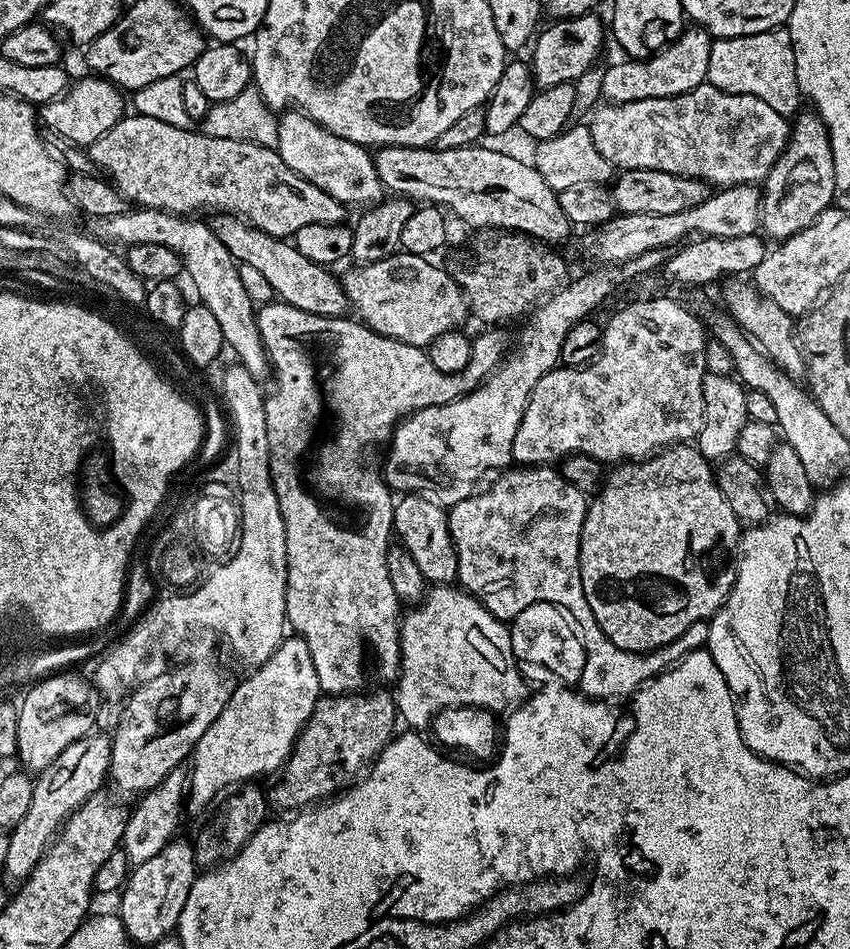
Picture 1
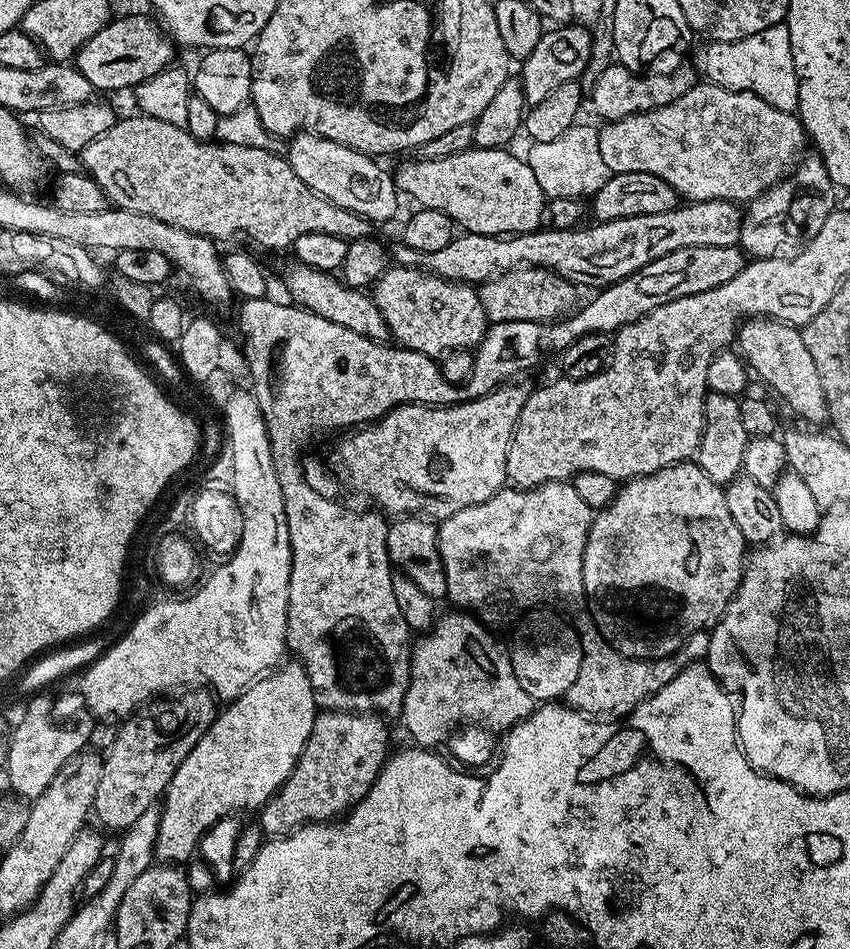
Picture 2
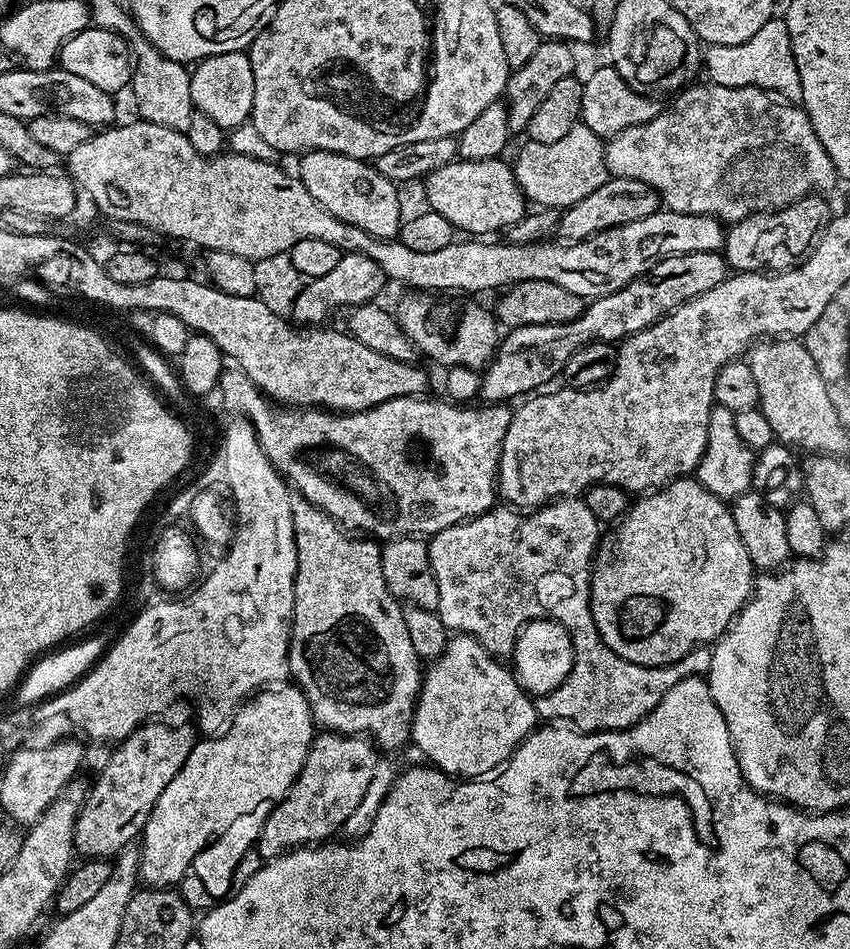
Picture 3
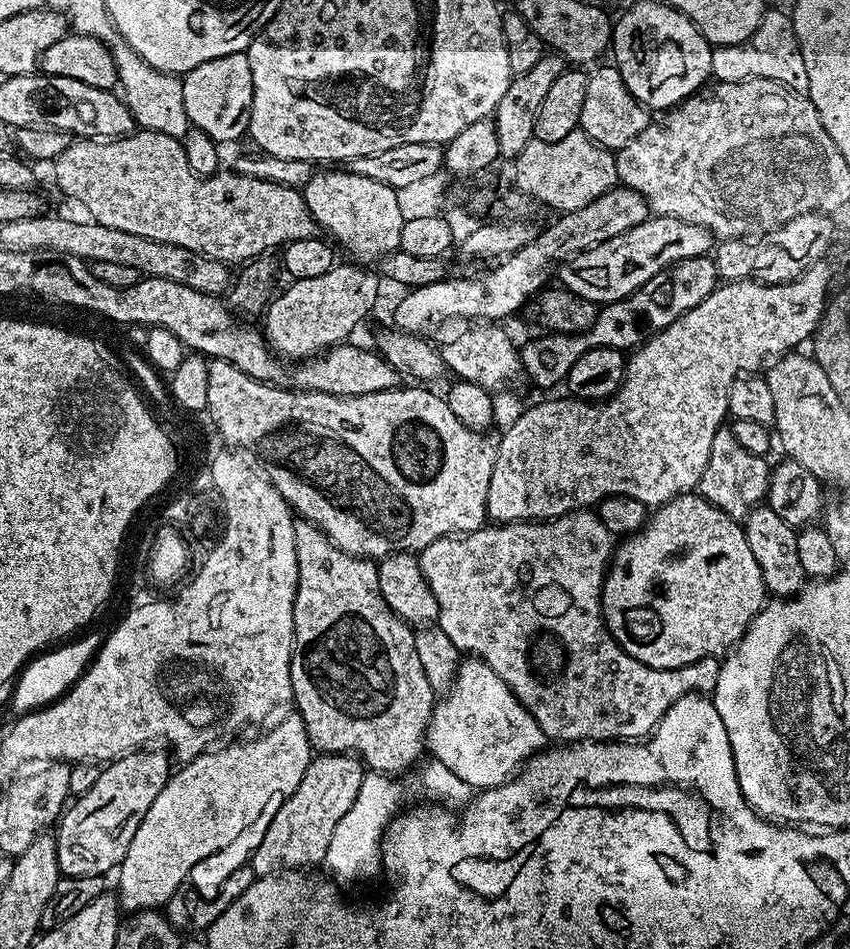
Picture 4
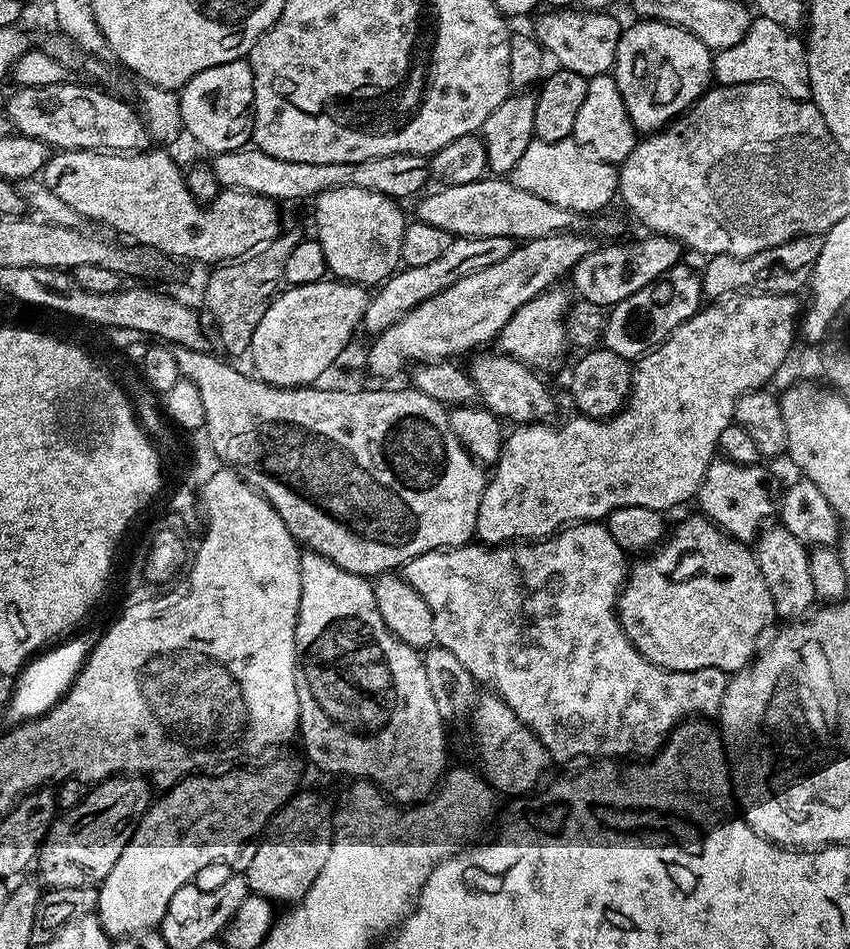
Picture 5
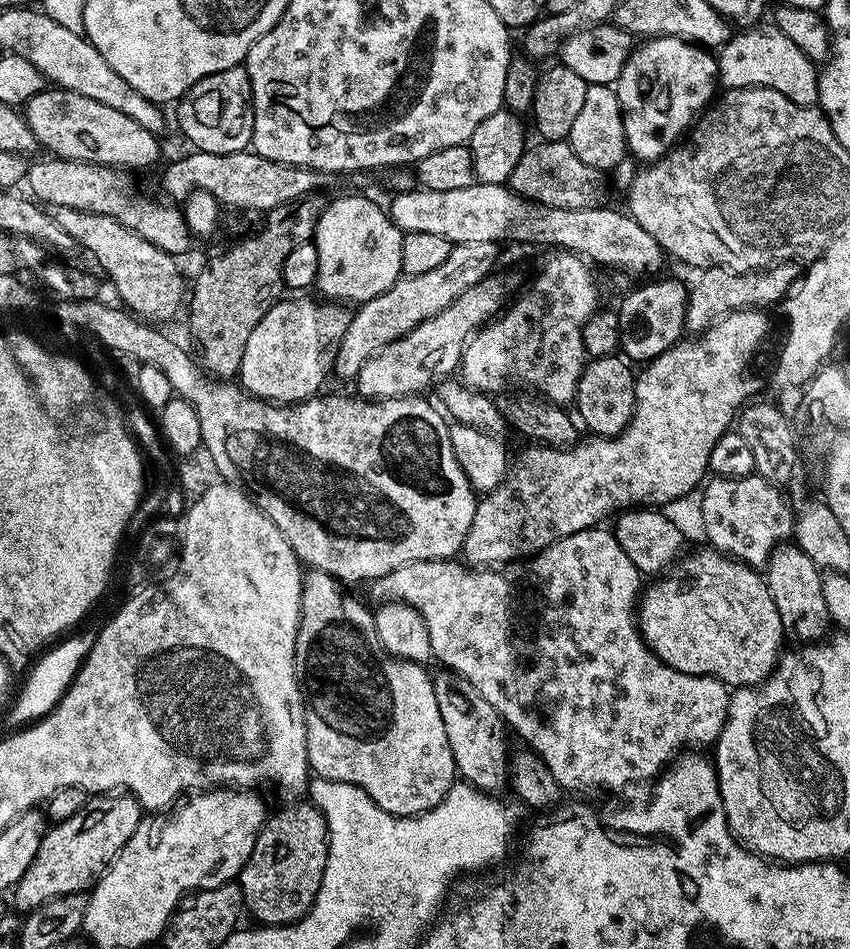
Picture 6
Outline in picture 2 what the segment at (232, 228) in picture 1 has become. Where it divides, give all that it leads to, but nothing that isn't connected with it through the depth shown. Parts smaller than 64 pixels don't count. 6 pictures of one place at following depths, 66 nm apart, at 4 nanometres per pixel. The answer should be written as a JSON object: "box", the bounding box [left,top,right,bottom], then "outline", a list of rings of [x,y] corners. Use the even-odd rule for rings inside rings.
{"box":[284,263,389,342],"outline":[[[297,263],[295,267],[289,270],[284,284],[288,287],[289,294],[293,296],[291,299],[299,307],[330,322],[338,322],[338,326],[346,326],[346,330],[354,330],[354,334],[362,334],[366,338],[381,342],[389,339],[386,318],[367,291],[352,288],[349,284],[345,284],[339,275],[323,272],[317,268],[308,268],[302,263]]]}

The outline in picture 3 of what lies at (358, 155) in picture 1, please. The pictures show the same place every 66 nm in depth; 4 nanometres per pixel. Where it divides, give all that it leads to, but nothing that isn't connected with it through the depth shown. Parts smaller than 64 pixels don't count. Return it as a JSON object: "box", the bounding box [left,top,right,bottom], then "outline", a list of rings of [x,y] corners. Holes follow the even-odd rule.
{"box":[298,150,401,240],"outline":[[[315,150],[305,151],[299,160],[298,175],[301,182],[306,186],[306,190],[310,190],[314,202],[318,202],[323,208],[330,210],[330,214],[334,214],[334,218],[342,218],[342,222],[346,222],[350,226],[358,226],[358,230],[366,230],[366,234],[374,234],[379,240],[393,239],[399,233],[401,221],[398,212],[397,185],[386,179],[369,161],[360,160],[357,156]]]}

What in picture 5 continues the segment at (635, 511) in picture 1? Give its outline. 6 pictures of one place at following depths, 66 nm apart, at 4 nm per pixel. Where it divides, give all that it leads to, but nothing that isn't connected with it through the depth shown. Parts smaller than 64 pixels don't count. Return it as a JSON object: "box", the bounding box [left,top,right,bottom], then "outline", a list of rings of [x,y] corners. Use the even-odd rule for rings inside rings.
{"box":[616,514,776,674],"outline":[[[695,514],[689,520],[684,520],[676,529],[667,533],[666,539],[651,554],[645,555],[636,565],[631,565],[627,573],[624,586],[620,589],[620,599],[616,601],[616,614],[620,618],[620,625],[630,638],[632,645],[643,654],[650,662],[654,662],[660,668],[665,668],[671,672],[697,672],[707,668],[717,668],[729,674],[741,672],[747,668],[754,659],[758,643],[756,639],[764,632],[764,627],[776,616],[776,607],[770,598],[770,590],[766,586],[766,578],[762,578],[762,570],[756,561],[755,551],[745,541],[735,540],[733,536],[725,534],[718,525],[713,524],[707,516]]]}

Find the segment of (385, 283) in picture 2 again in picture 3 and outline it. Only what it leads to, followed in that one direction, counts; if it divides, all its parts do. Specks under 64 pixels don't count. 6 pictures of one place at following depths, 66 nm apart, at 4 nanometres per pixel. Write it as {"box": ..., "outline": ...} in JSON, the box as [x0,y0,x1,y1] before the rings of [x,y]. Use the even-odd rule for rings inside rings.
{"box":[396,292,502,370],"outline":[[[408,292],[402,297],[396,317],[403,332],[410,338],[417,351],[428,356],[432,361],[442,364],[444,368],[454,365],[466,365],[468,368],[477,370],[483,369],[490,361],[499,347],[502,338],[499,323],[495,315],[480,304],[470,304],[460,316],[460,327],[457,328],[454,338],[449,339],[442,332],[432,332],[430,324],[430,314],[432,306],[431,300],[425,293]]]}

